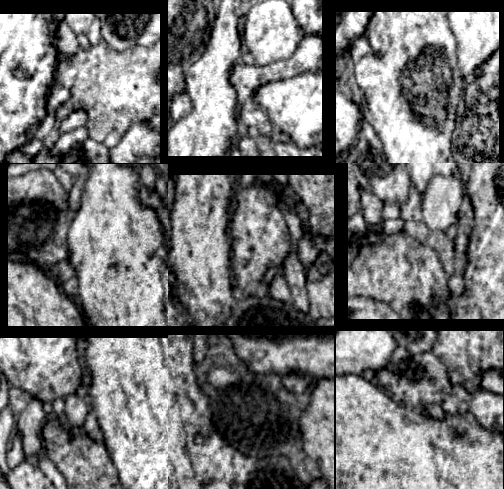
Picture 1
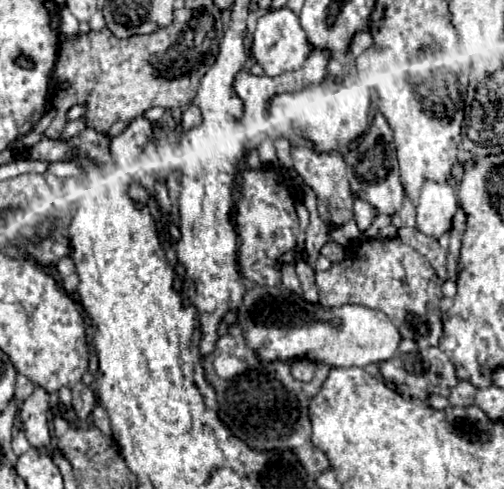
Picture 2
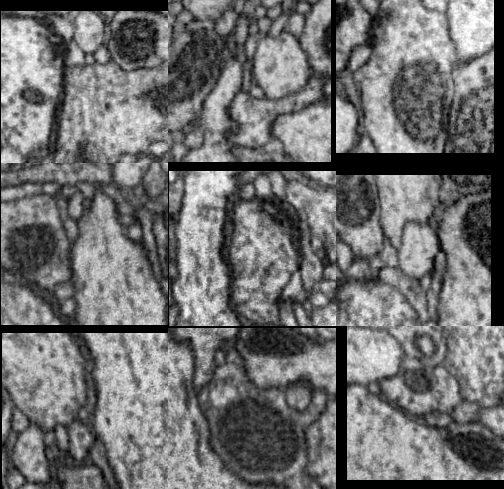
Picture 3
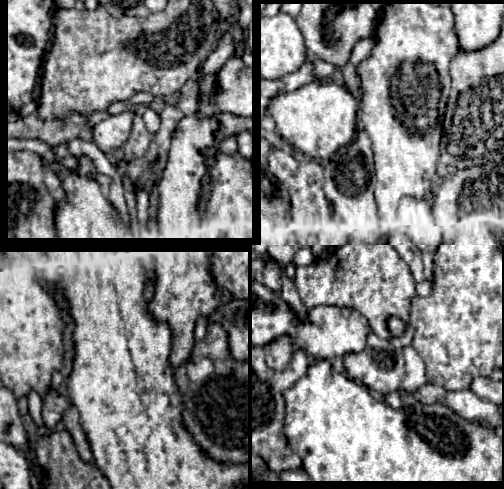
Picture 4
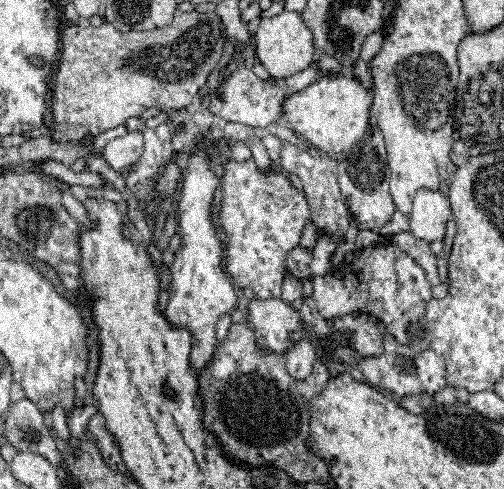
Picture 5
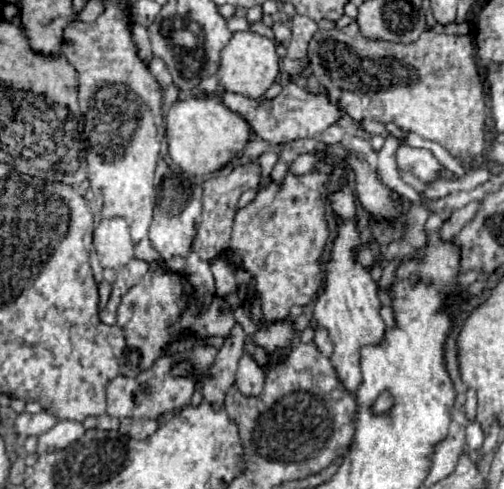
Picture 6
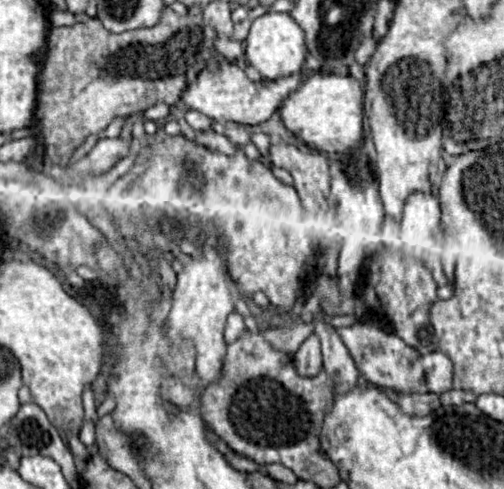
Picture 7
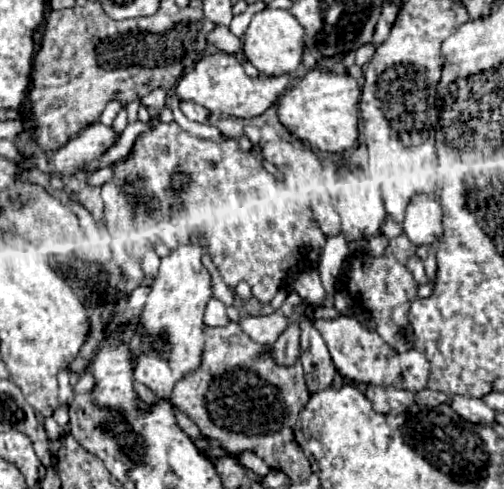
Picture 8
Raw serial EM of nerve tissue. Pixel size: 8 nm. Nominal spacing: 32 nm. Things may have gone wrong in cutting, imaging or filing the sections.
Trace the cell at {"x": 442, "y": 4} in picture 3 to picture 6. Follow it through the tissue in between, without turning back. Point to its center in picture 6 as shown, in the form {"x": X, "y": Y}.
{"x": 94, "y": 7}

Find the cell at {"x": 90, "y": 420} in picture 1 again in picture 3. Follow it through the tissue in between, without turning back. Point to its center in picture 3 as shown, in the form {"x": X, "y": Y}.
{"x": 98, "y": 457}

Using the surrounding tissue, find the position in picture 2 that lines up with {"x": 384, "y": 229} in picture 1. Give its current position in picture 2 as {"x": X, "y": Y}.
{"x": 379, "y": 234}

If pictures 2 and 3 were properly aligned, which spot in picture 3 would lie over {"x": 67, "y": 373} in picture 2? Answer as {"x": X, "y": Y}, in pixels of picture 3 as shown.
{"x": 63, "y": 406}

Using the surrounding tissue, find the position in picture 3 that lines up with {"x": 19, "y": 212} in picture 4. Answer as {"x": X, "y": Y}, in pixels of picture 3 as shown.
{"x": 39, "y": 256}

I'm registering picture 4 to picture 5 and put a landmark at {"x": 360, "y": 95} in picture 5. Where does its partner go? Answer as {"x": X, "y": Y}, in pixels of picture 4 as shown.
{"x": 349, "y": 101}

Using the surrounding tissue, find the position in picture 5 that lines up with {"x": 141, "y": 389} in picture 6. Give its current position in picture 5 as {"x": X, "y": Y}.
{"x": 409, "y": 364}

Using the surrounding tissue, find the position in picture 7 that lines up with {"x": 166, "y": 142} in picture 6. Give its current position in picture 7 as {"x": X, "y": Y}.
{"x": 363, "y": 118}

